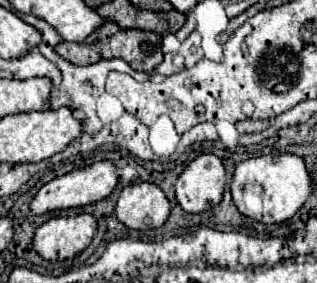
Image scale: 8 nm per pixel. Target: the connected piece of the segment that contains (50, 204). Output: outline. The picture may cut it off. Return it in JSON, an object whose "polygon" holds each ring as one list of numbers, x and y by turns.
{"polygon":[[96,161,86,169,76,169,70,171,62,177,52,179,50,183,46,183,34,197,30,209,34,215,42,215,46,211,54,211,54,209,68,209,68,207,80,207,80,205,90,205,96,203,104,197,108,197,114,187,118,185,118,173,116,173,116,165,114,161]]}

